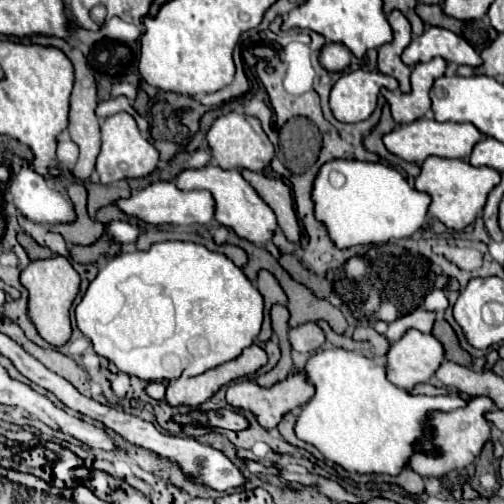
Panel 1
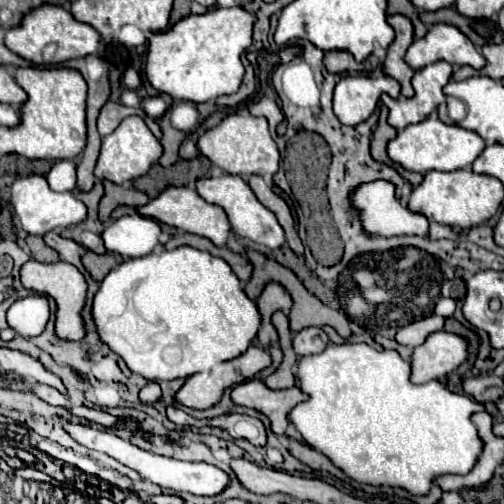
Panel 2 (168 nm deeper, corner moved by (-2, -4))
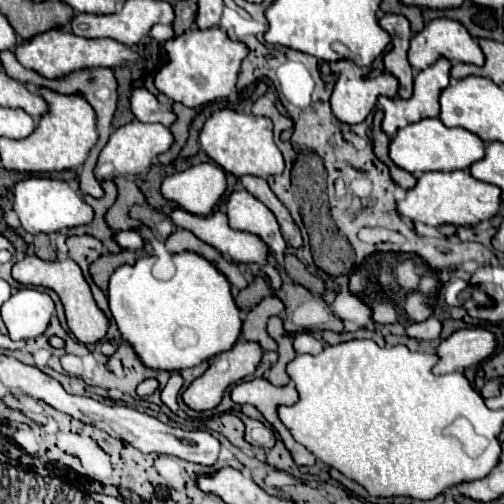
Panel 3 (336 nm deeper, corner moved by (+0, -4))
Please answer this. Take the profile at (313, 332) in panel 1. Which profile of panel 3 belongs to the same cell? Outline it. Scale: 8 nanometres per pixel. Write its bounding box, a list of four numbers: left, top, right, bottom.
[293,332,323,354]

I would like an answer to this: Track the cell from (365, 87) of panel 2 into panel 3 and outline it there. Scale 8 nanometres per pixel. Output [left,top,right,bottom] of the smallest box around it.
[329,60,399,124]

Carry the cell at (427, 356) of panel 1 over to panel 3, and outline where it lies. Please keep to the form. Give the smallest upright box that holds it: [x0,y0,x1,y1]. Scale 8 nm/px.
[433,328,497,374]

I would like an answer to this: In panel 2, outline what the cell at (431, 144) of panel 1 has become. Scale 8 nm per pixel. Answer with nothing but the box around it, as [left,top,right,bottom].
[387,114,485,174]

